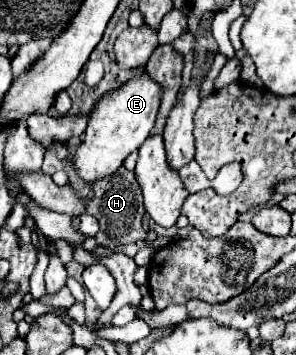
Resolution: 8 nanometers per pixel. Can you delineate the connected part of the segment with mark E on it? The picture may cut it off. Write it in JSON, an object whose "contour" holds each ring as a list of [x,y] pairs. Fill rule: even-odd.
{"contour":[[[143,72],[123,82],[121,86],[107,90],[95,102],[91,118],[89,118],[89,126],[80,136],[83,142],[73,156],[81,178],[85,178],[91,184],[99,178],[105,178],[117,172],[123,160],[145,142],[151,128],[155,126],[155,116],[159,112],[161,94],[163,94],[161,84],[155,82],[147,72]]]}

